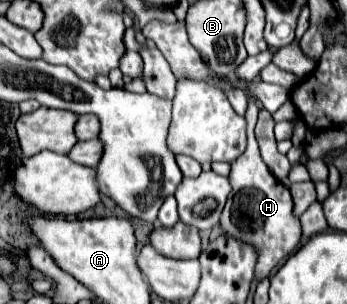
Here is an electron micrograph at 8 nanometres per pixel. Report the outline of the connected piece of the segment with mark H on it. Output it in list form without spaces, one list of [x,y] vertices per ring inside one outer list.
[[[248,97],[248,109],[246,109],[248,145],[246,145],[246,151],[236,161],[232,161],[232,171],[230,171],[232,193],[222,211],[220,225],[226,235],[232,235],[240,241],[246,241],[258,247],[260,255],[256,265],[256,279],[260,281],[268,277],[270,271],[300,245],[302,235],[300,235],[300,221],[298,217],[292,215],[290,191],[270,173],[270,169],[262,161],[258,141],[254,137],[256,119],[258,119],[258,103],[254,97]]]

